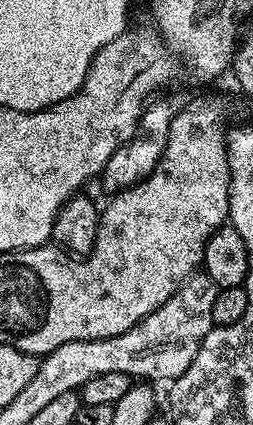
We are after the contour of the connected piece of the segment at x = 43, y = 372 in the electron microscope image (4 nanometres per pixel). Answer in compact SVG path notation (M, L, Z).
M192 274L182 286L172 294L169 302L147 315L146 318L131 327L125 334L113 338L97 340L78 340L42 357L37 378L33 378L30 391L22 395L19 405L36 409L41 404L35 402L39 392L51 393L52 399L66 391L82 389L85 382L107 373L125 373L132 378L149 382L167 380L173 382L183 376L192 364L200 349L201 342L214 327L212 322L213 298L217 298L220 288L206 274Z

